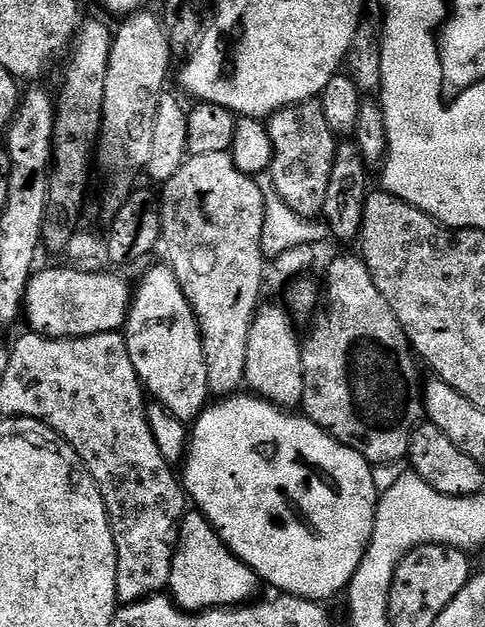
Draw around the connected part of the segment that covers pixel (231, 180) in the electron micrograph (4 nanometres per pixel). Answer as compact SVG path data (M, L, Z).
M226 151L221 153L205 153L204 155L191 155L183 168L177 172L168 183L162 184L163 200L158 200L159 220L163 226L161 232L161 251L167 254L166 266L173 269L185 297L195 314L195 322L199 325L199 334L203 336L203 356L207 366L207 390L215 397L230 397L240 390L245 383L245 357L247 356L247 339L251 323L255 320L255 313L261 306L259 294L263 291L263 260L265 254L262 251L262 231L265 228L263 222L263 191L258 187L256 180L250 175L241 173L237 165L232 161Z

